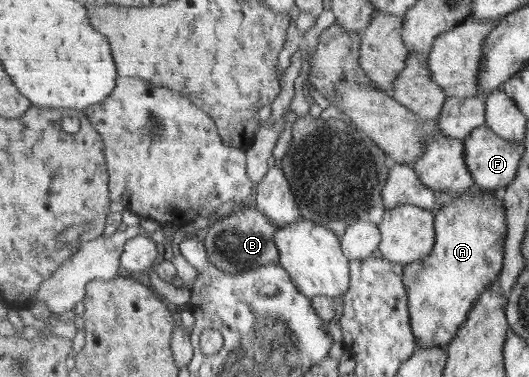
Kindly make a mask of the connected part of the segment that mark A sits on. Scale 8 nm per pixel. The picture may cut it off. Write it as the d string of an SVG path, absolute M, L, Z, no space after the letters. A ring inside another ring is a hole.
M477 189L477 193L465 193L463 197L449 203L436 213L435 232L437 241L430 256L403 266L401 276L409 297L407 309L411 312L411 326L414 327L418 347L441 346L448 349L449 343L468 320L469 313L479 297L487 289L492 288L491 285L498 281L503 272L508 226L507 209L501 199L501 192L485 193Z

